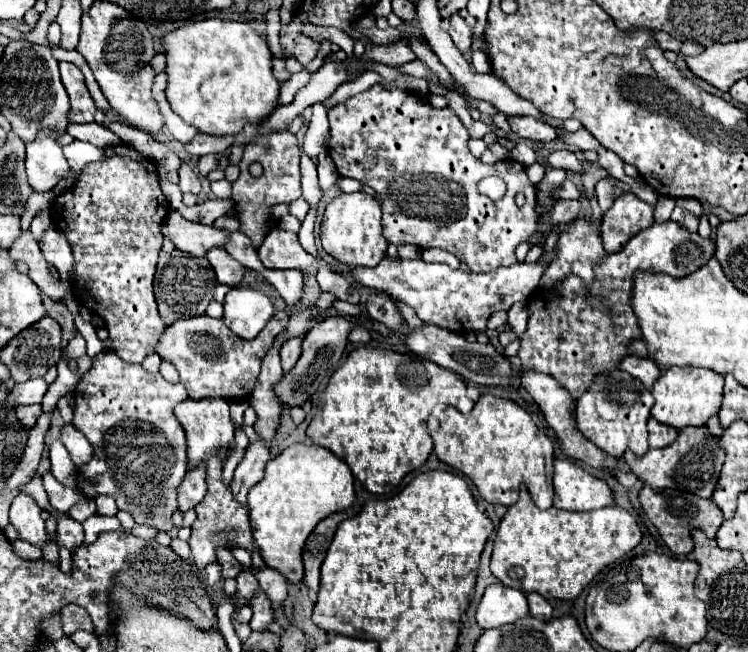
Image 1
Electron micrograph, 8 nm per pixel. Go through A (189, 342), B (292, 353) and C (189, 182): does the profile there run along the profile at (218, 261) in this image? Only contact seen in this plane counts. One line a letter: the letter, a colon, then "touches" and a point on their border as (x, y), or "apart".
A: apart
B: apart
C: apart

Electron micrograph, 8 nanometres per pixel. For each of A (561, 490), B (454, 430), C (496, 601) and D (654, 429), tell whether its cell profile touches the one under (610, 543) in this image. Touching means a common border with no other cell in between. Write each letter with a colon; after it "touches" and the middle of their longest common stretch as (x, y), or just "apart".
A: touches (581, 511)
B: touches (530, 497)
C: touches (511, 587)
D: apart

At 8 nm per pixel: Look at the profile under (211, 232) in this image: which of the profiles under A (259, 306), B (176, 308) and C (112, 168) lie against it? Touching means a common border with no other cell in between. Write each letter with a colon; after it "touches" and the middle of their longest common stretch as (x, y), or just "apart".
A: apart
B: touches (189, 253)
C: touches (162, 222)

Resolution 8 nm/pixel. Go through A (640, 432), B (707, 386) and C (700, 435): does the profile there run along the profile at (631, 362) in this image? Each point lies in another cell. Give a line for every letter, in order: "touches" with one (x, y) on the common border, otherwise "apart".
A: touches (634, 377)
B: touches (656, 380)
C: apart

